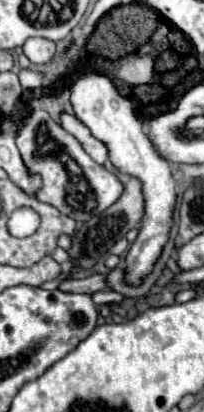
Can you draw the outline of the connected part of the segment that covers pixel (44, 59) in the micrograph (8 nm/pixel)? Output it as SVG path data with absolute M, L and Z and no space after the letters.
M29 38L23 44L23 54L33 64L49 64L57 54L57 46L55 46L55 42L45 40L45 38Z

